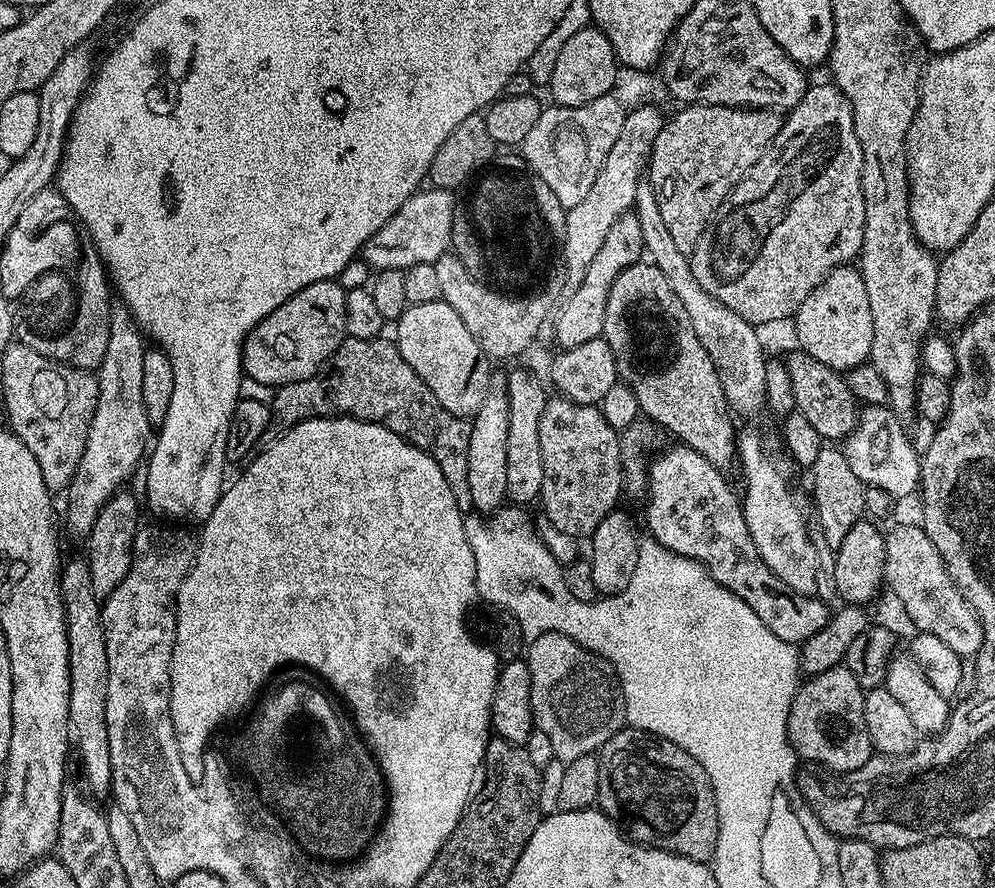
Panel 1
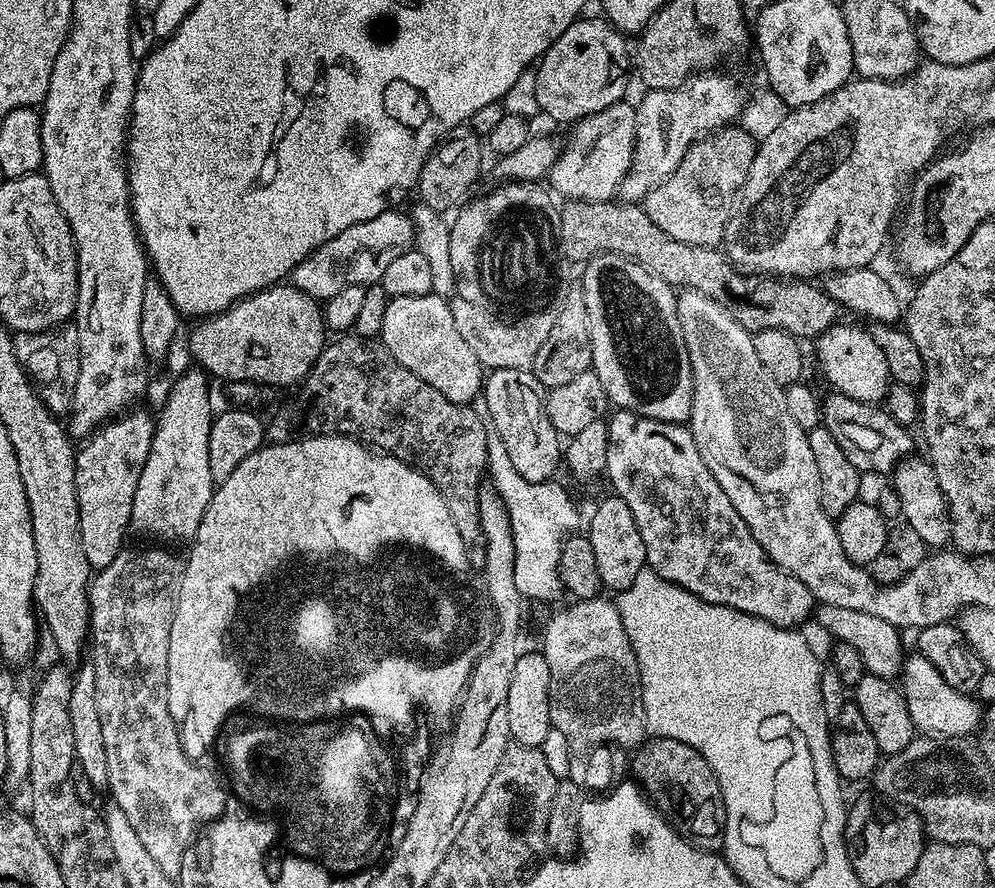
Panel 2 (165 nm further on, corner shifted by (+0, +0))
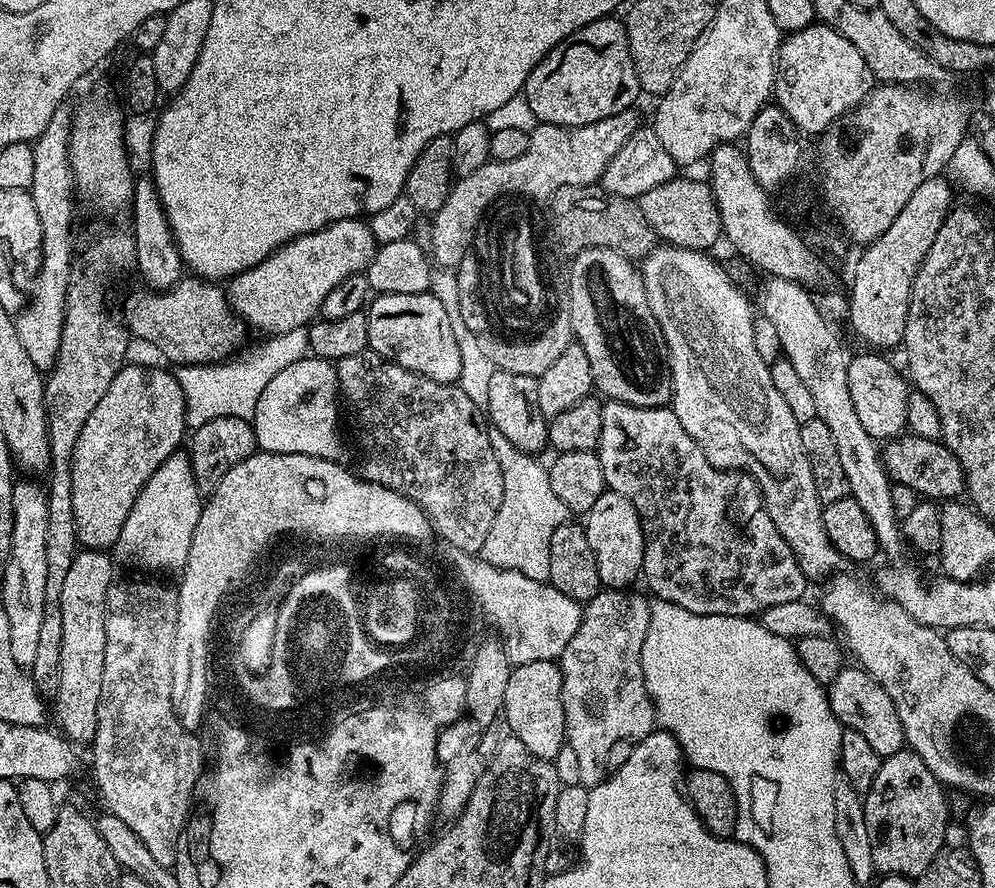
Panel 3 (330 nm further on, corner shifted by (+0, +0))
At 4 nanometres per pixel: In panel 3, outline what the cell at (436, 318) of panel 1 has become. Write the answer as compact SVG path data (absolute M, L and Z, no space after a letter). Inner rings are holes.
M430 291L377 295L367 305L366 315L371 351L434 382L455 384L459 381L462 356L458 354L458 341L454 339L454 329L450 327L445 307Z

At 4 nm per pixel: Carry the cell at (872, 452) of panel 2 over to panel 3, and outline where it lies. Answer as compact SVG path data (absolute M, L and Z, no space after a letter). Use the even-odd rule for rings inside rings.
M901 435L882 448L884 468L893 484L910 486L910 490L933 502L952 502L965 495L964 471L956 455L940 440Z

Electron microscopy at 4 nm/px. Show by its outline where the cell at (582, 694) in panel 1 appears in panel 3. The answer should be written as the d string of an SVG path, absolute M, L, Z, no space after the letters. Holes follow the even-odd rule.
M602 590L593 600L583 605L580 625L578 630L570 638L566 650L558 658L562 670L562 710L564 711L564 731L566 733L566 744L574 748L575 756L578 757L580 783L591 790L595 784L600 784L609 775L608 755L610 746L618 739L631 740L633 742L644 740L657 727L656 708L652 704L650 694L644 685L644 671L642 670L642 642L646 642L646 630L650 626L650 610L652 605L647 595L639 596L636 590Z

